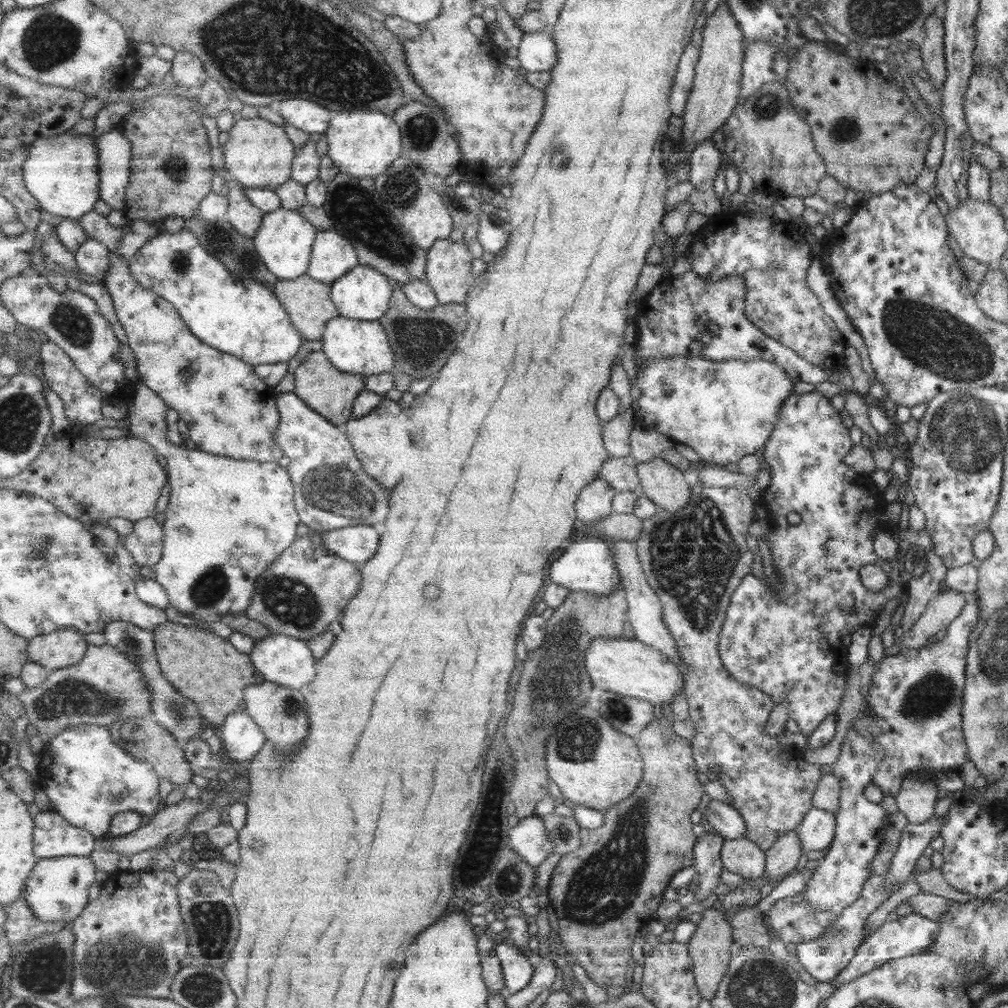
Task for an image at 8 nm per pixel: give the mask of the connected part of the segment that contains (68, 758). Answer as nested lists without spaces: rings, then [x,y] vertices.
[[[82,725],[66,728],[45,744],[42,755],[46,774],[38,780],[38,783],[52,802],[51,810],[62,814],[74,826],[92,831],[98,840],[109,836],[112,823],[119,812],[140,812],[142,815],[154,817],[165,805],[160,795],[162,778],[154,765],[122,748],[122,745],[114,740],[111,727]]]

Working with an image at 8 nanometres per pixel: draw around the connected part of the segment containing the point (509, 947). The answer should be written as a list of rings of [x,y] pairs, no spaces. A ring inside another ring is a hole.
[[[499,941],[496,954],[502,959],[505,972],[507,993],[518,994],[529,987],[537,968],[532,966],[530,958],[512,941]]]

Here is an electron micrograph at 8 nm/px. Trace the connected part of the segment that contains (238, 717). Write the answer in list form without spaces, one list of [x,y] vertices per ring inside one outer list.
[[[247,710],[231,715],[218,733],[232,762],[253,761],[268,742],[266,731]]]

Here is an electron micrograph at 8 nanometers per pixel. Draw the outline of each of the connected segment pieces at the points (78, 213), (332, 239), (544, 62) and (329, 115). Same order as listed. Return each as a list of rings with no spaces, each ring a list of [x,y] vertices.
[[[95,132],[84,136],[70,133],[42,138],[30,148],[25,180],[44,210],[65,219],[81,219],[96,208],[101,198],[100,148]]]
[[[336,229],[320,230],[309,275],[333,285],[361,265],[357,246]]]
[[[545,32],[525,33],[518,48],[517,58],[528,72],[552,72],[558,66],[560,50],[557,40]]]
[[[288,99],[281,104],[281,116],[296,129],[309,134],[327,134],[335,113],[312,100]]]

